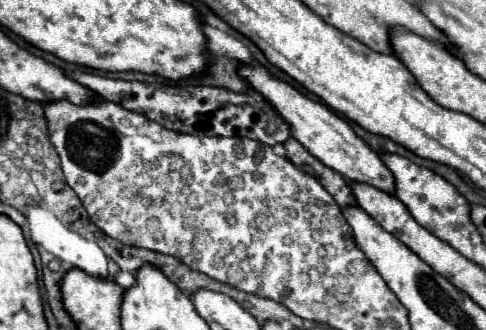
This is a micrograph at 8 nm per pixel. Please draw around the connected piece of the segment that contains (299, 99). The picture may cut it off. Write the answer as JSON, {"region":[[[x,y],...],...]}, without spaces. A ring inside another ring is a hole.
{"region":[[[243,64],[239,68],[239,74],[251,84],[253,90],[257,90],[259,94],[263,94],[267,98],[267,102],[271,106],[275,106],[275,110],[291,124],[291,134],[293,138],[297,138],[305,150],[309,150],[317,160],[321,160],[325,166],[333,168],[335,172],[339,172],[343,178],[349,178],[353,182],[363,182],[369,184],[377,190],[383,190],[387,194],[395,194],[395,178],[391,174],[391,170],[387,170],[385,162],[381,160],[381,156],[371,150],[355,132],[353,128],[339,118],[333,110],[329,110],[327,106],[307,98],[305,94],[297,92],[293,86],[273,78],[263,66],[255,64]]]}

